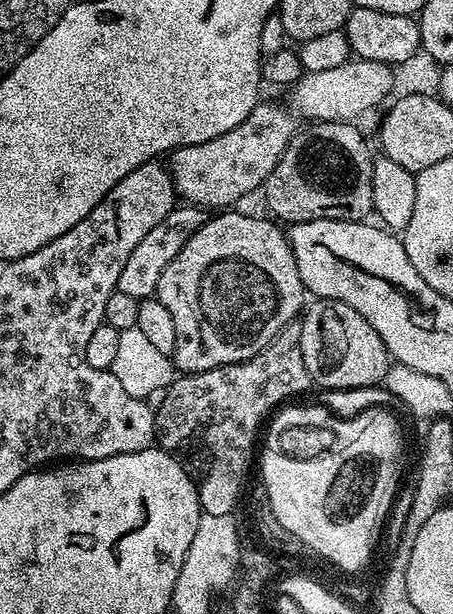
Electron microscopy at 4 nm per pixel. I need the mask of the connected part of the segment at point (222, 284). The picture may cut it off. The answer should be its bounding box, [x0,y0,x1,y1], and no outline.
[156,208,304,374]

